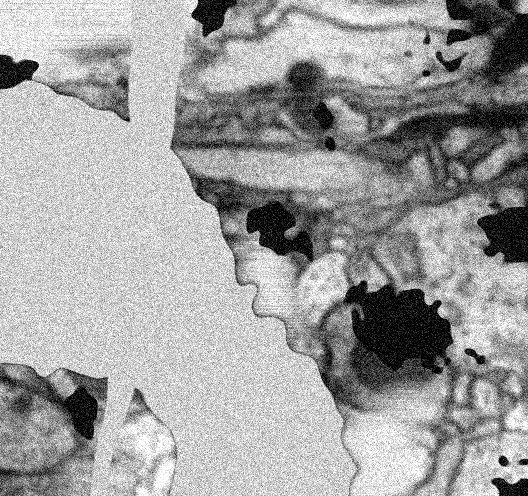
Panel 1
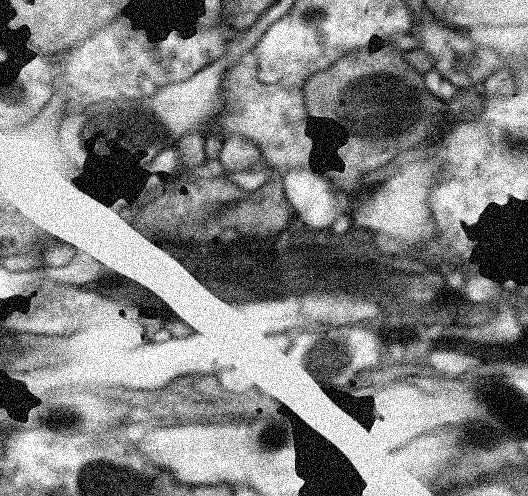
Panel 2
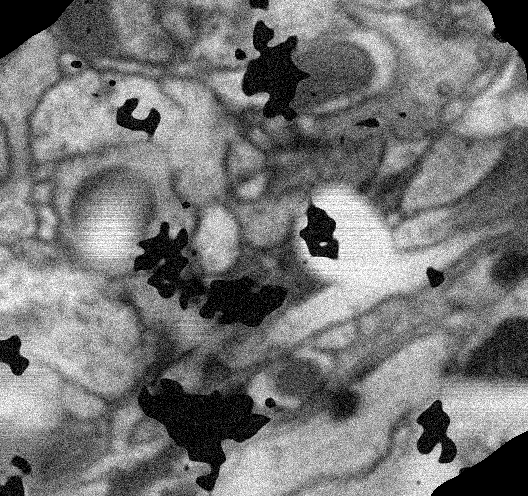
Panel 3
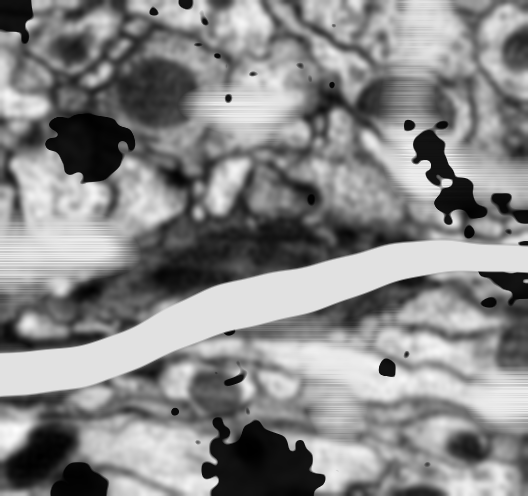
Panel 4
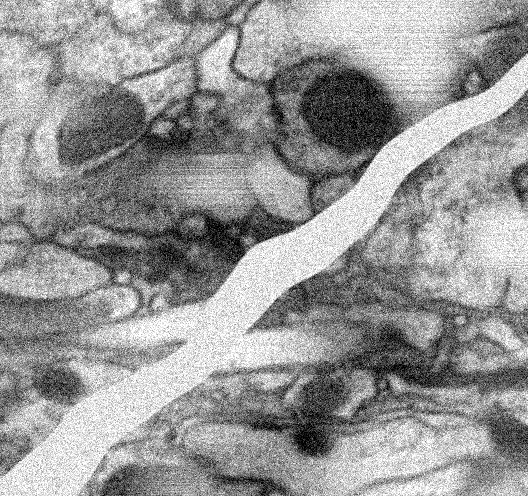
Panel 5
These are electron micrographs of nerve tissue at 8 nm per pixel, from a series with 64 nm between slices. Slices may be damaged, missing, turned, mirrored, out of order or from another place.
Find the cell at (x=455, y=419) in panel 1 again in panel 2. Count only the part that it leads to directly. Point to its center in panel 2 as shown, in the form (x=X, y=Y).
(x=421, y=62)

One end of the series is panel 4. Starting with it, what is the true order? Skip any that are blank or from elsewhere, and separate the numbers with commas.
4, 2, 3, 5, 1

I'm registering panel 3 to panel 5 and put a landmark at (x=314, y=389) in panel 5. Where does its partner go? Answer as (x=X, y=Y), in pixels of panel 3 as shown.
(x=305, y=366)

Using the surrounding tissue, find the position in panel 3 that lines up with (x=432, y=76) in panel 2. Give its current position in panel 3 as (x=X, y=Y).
(x=48, y=211)

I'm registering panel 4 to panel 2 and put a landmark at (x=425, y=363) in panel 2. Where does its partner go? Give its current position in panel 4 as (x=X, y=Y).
(x=118, y=398)

